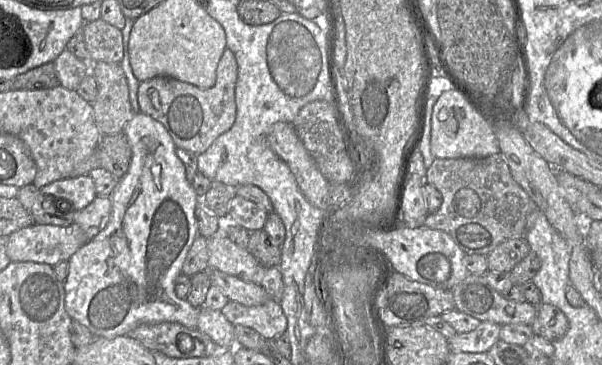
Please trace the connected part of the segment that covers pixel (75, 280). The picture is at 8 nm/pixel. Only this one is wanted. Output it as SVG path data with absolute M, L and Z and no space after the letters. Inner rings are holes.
M138 112L126 122L122 133L131 147L131 160L125 175L120 178L114 188L111 199L111 214L105 228L95 237L88 240L68 259L68 275L64 281L65 309L73 320L78 321L90 330L94 338L115 338L125 336L142 324L157 324L162 322L180 323L189 329L197 329L200 308L194 307L186 299L180 299L175 293L175 279L182 273L182 265L186 254L195 238L198 236L195 220L195 209L200 204L200 198L196 195L185 176L185 168L175 154L175 144L164 126L150 116Z

